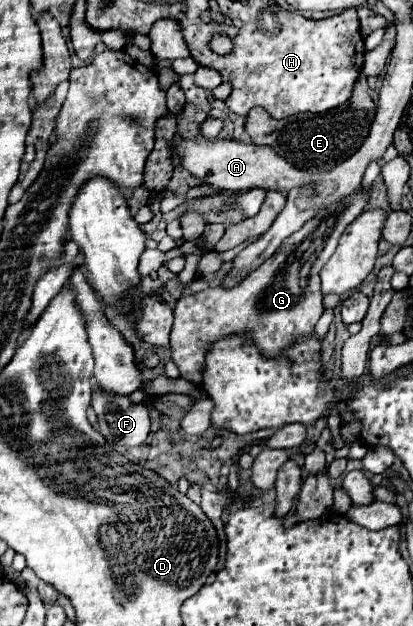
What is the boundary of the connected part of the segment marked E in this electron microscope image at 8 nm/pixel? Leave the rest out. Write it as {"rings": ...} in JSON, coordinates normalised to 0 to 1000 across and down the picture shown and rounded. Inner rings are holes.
{"rings":[[[874,117],[860,133],[855,155],[840,165],[797,174],[787,181],[768,181],[768,184],[724,181],[680,193],[661,190],[637,171],[617,171],[598,184],[593,209],[603,212],[617,232],[661,235],[671,248],[680,248],[714,267],[748,270],[748,273],[787,273],[845,254],[864,241],[864,235],[879,232],[879,222],[889,222],[903,190],[908,190],[908,165],[893,155],[889,123]]]}

